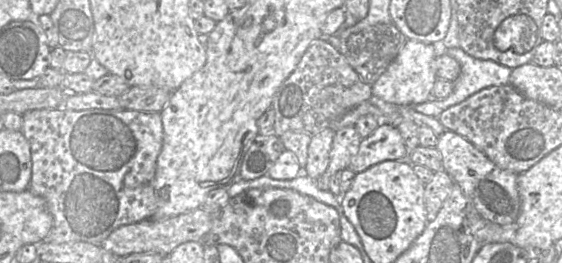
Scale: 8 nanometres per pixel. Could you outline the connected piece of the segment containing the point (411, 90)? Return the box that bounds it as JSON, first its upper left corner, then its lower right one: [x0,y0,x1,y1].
[371,40,437,106]

